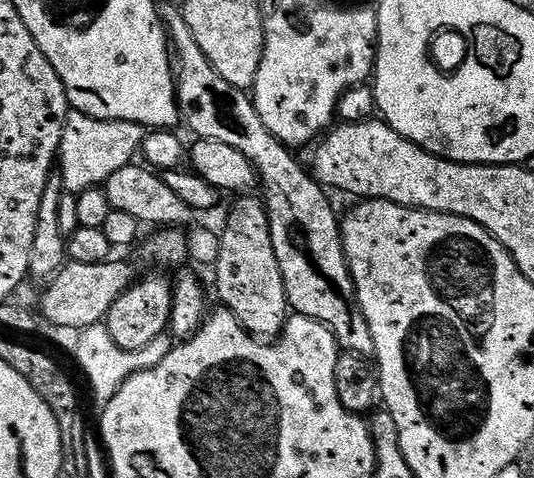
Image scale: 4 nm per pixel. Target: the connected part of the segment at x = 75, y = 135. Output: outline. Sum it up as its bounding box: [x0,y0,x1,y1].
[56,108,146,194]

